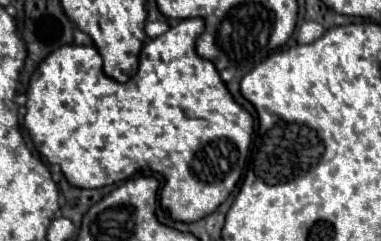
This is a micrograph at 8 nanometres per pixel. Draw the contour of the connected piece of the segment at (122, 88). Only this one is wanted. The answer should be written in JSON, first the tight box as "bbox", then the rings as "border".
{"bbox":[24,19,254,223],"border":[[[184,19],[180,21],[176,27],[168,29],[164,35],[150,39],[144,49],[140,51],[140,67],[138,73],[128,79],[126,83],[116,83],[114,79],[106,77],[102,71],[102,57],[98,53],[98,49],[94,45],[64,45],[60,49],[56,49],[54,53],[50,53],[40,65],[38,69],[32,73],[30,83],[28,83],[28,101],[26,101],[26,115],[24,115],[24,127],[28,129],[28,135],[34,143],[34,149],[46,157],[46,161],[50,165],[60,165],[66,181],[74,187],[80,189],[98,189],[98,187],[106,187],[118,181],[126,181],[136,173],[142,171],[150,171],[150,173],[158,173],[164,177],[164,187],[162,187],[162,197],[160,197],[160,209],[166,211],[174,221],[182,221],[182,223],[192,223],[198,221],[206,215],[210,215],[212,211],[216,211],[216,207],[220,203],[224,203],[228,199],[228,195],[234,191],[238,179],[244,173],[246,167],[246,155],[248,155],[248,147],[250,147],[250,139],[252,139],[252,131],[254,131],[254,121],[252,117],[232,99],[232,95],[228,93],[226,85],[222,83],[218,71],[214,69],[214,65],[202,57],[196,55],[194,49],[194,41],[196,37],[204,31],[204,21],[202,19]]]}

